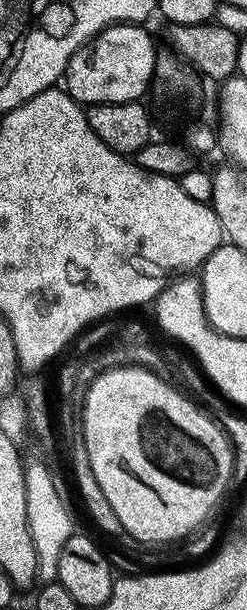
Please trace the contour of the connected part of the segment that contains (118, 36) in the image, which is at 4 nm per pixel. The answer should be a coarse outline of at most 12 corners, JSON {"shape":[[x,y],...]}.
{"shape":[[110,25],[70,55],[66,92],[85,107],[141,100],[158,46]]}

